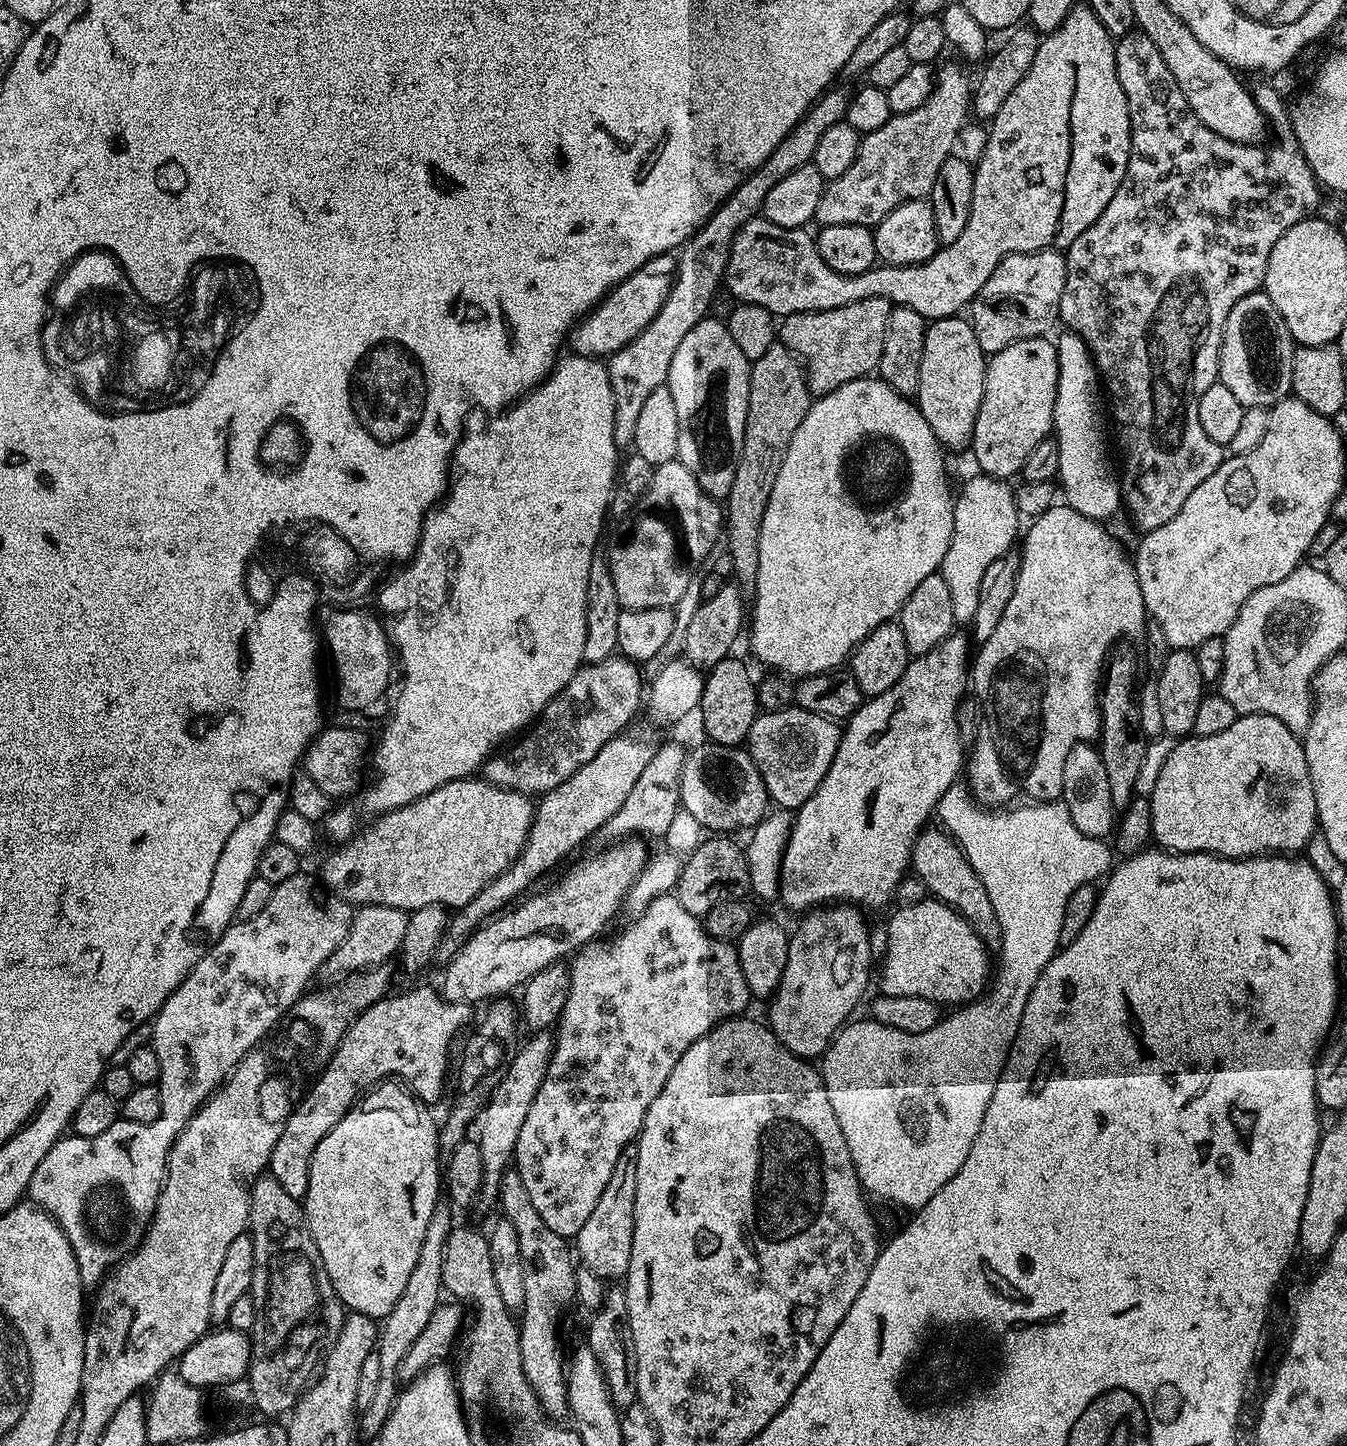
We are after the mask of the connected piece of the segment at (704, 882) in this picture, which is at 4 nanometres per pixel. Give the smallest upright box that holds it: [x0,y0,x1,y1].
[674,834,752,918]

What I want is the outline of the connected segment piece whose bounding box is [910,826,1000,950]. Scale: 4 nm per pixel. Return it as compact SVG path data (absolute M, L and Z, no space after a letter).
M925 827L912 847L910 868L915 879L921 880L925 889L935 899L956 909L963 916L964 921L975 930L978 938L982 938L985 948L989 950L999 949L1000 927L998 926L998 918L994 914L994 906L990 906L990 894L986 894L986 886L982 886L982 878L978 878L978 874L974 874L974 870L965 858L960 845L944 831L943 827L932 827Z

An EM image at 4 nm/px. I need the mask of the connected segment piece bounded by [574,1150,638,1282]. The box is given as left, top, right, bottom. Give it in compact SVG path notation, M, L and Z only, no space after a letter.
M625 1150L614 1166L614 1174L610 1174L610 1182L606 1182L606 1190L602 1190L602 1198L598 1198L590 1218L586 1218L582 1230L574 1237L574 1252L579 1263L602 1281L620 1282L627 1277L634 1242L634 1194L637 1190L636 1158Z

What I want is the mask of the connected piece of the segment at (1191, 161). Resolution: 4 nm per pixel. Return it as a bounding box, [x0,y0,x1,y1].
[1060,30,1321,532]

